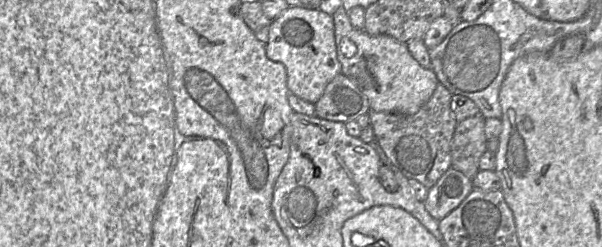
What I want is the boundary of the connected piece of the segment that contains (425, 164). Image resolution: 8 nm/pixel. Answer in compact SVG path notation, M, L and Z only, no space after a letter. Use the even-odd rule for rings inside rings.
M440 82L431 98L414 114L398 114L369 110L370 124L375 140L390 160L408 179L415 179L430 189L439 178L451 167L451 141L457 120L451 110L452 93Z

